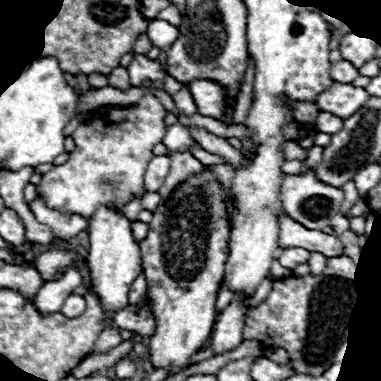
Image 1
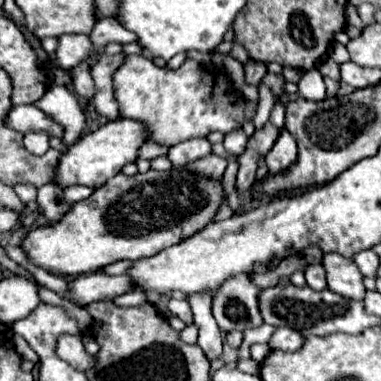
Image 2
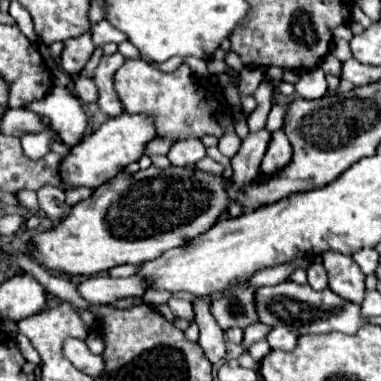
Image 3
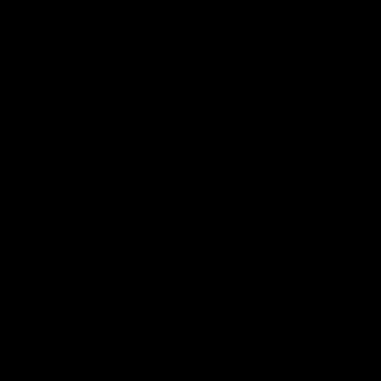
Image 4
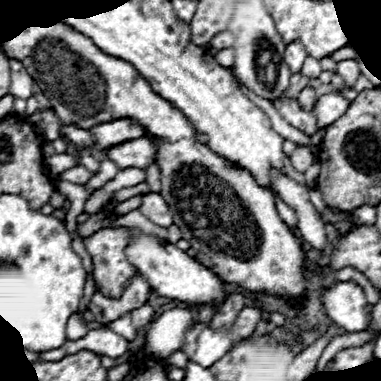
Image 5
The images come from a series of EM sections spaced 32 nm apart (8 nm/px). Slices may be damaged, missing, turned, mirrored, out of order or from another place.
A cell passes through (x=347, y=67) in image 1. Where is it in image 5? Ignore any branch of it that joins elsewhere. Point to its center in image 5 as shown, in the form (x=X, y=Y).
(x=185, y=7)

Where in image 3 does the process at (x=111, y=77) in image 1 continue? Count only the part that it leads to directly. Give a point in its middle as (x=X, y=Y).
(x=250, y=78)

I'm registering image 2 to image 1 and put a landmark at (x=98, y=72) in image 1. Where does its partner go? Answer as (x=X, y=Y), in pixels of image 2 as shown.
(x=249, y=46)

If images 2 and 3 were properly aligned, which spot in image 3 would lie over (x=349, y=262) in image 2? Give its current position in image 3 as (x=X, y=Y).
(x=350, y=262)

